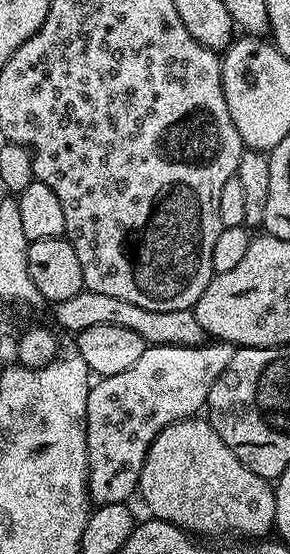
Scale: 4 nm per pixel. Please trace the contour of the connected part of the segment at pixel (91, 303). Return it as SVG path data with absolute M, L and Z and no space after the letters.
M87 290L74 294L74 298L66 298L51 309L52 316L60 328L71 334L79 334L82 330L90 330L90 326L126 326L126 330L134 330L145 345L165 344L166 346L198 346L205 343L206 334L202 326L198 326L195 311L182 310L142 310L142 306L134 306L134 302L125 302L123 298L113 298L110 294L94 294Z

